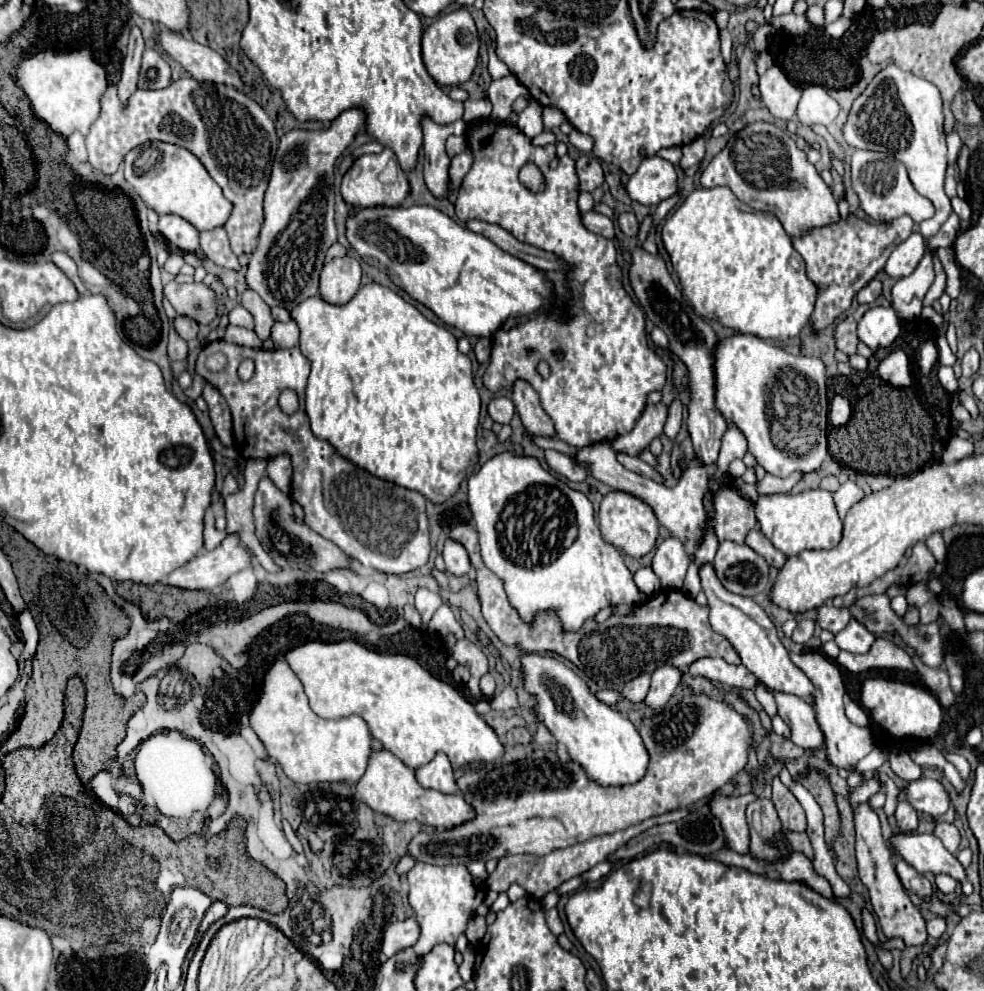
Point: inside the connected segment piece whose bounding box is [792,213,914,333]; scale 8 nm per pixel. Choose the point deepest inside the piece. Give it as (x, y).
(841, 259)

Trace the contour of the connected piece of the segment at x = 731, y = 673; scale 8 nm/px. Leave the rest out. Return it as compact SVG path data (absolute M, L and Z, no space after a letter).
M702 657L700 661L694 661L692 665L688 665L686 673L690 677L706 677L726 687L754 689L756 685L756 675L748 671L744 665L730 665L724 659L716 657Z

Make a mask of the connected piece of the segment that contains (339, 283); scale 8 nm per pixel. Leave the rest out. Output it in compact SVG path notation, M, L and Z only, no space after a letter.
M354 257L332 259L320 273L320 295L334 305L348 303L360 287L360 263Z

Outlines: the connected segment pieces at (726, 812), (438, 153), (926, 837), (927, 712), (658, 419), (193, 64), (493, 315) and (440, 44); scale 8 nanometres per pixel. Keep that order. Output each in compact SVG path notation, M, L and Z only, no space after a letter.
M712 793L708 807L712 815L722 823L726 839L730 849L738 853L748 853L748 825L746 825L746 805L754 801L754 795L728 795L724 797L722 793Z
M422 117L424 133L424 179L428 189L436 197L448 197L448 165L450 157L444 151L444 143L450 135L463 135L467 124L460 119L449 125L436 125L430 117Z
M894 833L890 837L894 851L920 873L948 873L956 881L966 879L962 865L948 865L948 857L940 857L938 841L932 841L932 833Z
M866 679L862 685L862 705L870 711L870 717L894 737L936 737L942 723L942 707L938 699L926 689L910 683L898 683L888 679Z
M662 403L642 411L642 417L638 419L636 427L630 433L626 433L614 441L614 451L638 455L642 449L646 449L650 445L650 441L654 437L658 437L662 433L666 415L668 415L668 407Z
M162 29L160 43L170 53L170 57L178 61L196 81L222 83L232 85L236 89L244 89L240 73L234 67L230 67L216 51L196 43L190 35Z
M412 205L412 207L362 207L346 217L346 239L352 249L368 263L384 271L396 287L406 291L412 299L432 309L446 325L452 325L466 335L474 337L492 337L492 333L514 315L528 315L540 307L550 309L548 295L552 293L552 283L544 279L544 275L512 257L510 253L496 247L484 235L472 233L464 225L458 225L448 215L434 207Z
M458 9L440 17L424 31L422 37L422 61L426 65L426 71L440 87L454 87L458 83L468 81L478 61L478 49L480 35L466 9Z

